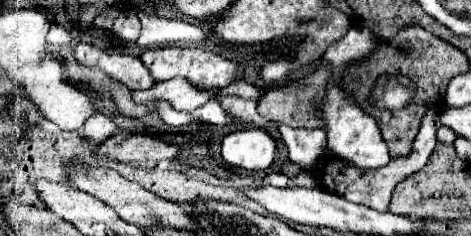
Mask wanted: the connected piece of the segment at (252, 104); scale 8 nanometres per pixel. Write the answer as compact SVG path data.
M222 96L218 102L232 120L240 120L242 124L252 124L256 128L274 126L256 112L256 100L244 100L240 96Z

